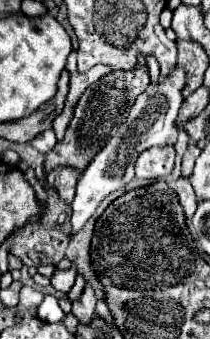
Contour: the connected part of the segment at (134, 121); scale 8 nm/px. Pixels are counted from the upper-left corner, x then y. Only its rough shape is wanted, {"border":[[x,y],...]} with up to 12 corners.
{"border":[[182,67],[138,95],[126,123],[78,179],[76,235],[134,161],[174,145]]}

